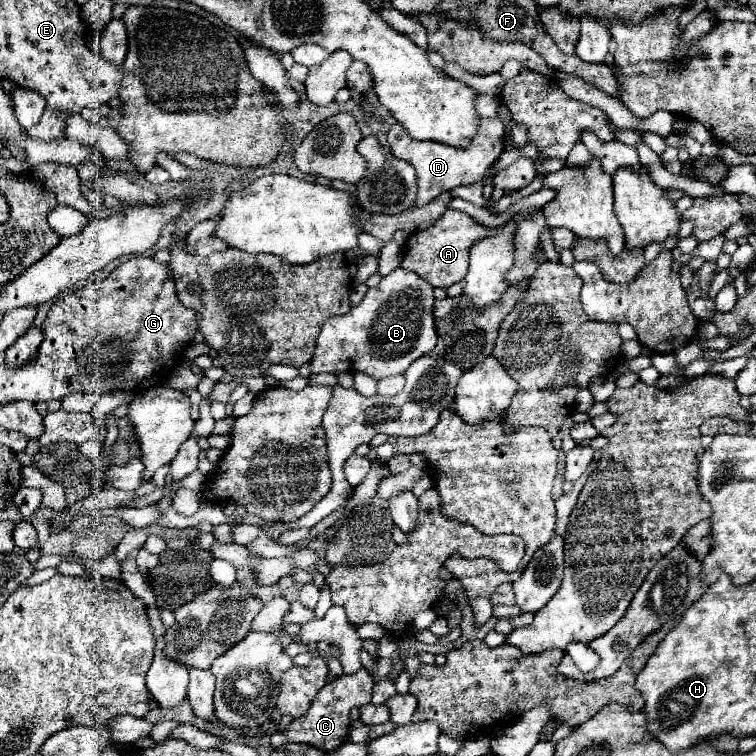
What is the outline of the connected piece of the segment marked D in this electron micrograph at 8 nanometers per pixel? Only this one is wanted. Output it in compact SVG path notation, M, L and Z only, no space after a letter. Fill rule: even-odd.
M499 116L479 118L479 128L477 128L477 134L473 136L473 142L469 142L467 148L455 148L455 146L445 146L441 142L413 140L407 134L407 130L397 122L387 132L387 142L389 142L391 154L395 158L401 158L415 168L417 184L419 184L417 206L421 206L421 204L431 202L441 192L449 192L457 186L471 186L471 184L481 182L485 178L487 170L505 150L505 124Z

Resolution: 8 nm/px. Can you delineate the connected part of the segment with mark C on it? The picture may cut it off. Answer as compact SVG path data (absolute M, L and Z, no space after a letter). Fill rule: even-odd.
M361 668L355 674L341 674L333 682L325 684L319 694L313 698L313 704L309 712L297 720L293 720L287 728L277 730L281 736L287 738L287 742L305 742L321 752L333 752L339 744L343 744L349 736L351 728L351 708L361 708L371 702L373 694L373 674Z

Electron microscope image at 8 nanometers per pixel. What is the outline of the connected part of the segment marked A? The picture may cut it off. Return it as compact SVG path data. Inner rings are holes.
M447 210L435 226L423 230L423 232L413 232L409 240L405 242L405 252L403 252L403 262L401 266L419 274L421 278L429 280L433 286L447 288L459 280L465 278L467 266L469 266L469 248L479 240L493 234L493 228L485 228L479 222L475 222L471 216L459 210Z

